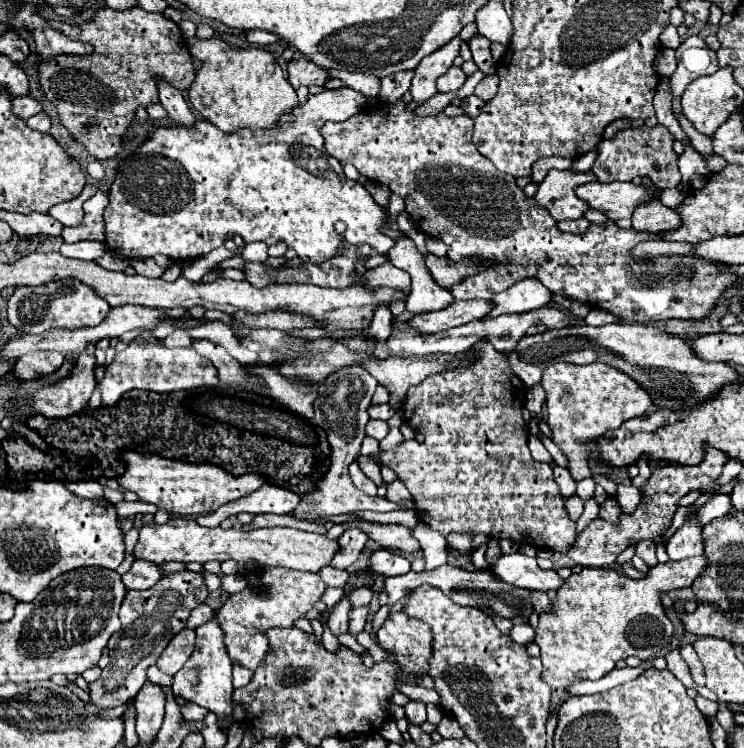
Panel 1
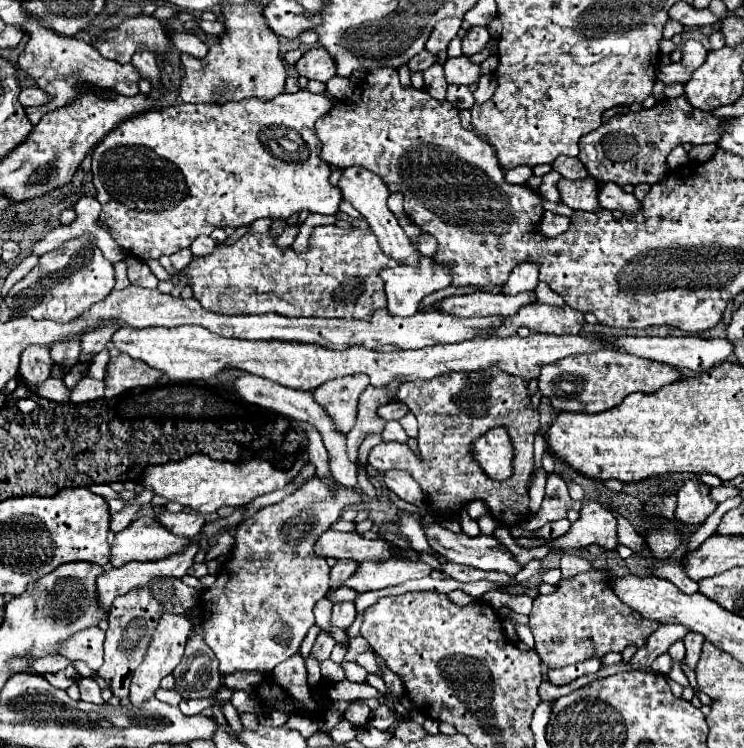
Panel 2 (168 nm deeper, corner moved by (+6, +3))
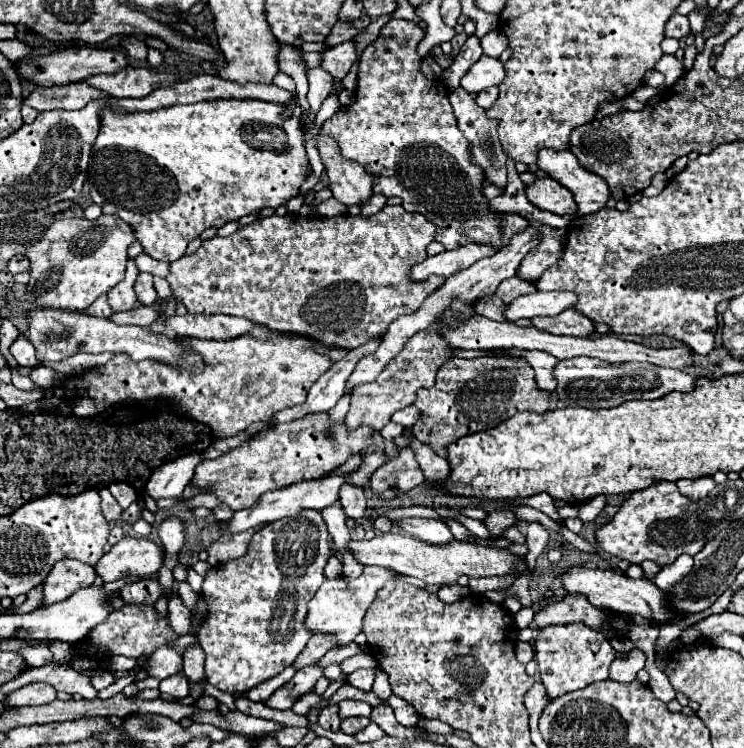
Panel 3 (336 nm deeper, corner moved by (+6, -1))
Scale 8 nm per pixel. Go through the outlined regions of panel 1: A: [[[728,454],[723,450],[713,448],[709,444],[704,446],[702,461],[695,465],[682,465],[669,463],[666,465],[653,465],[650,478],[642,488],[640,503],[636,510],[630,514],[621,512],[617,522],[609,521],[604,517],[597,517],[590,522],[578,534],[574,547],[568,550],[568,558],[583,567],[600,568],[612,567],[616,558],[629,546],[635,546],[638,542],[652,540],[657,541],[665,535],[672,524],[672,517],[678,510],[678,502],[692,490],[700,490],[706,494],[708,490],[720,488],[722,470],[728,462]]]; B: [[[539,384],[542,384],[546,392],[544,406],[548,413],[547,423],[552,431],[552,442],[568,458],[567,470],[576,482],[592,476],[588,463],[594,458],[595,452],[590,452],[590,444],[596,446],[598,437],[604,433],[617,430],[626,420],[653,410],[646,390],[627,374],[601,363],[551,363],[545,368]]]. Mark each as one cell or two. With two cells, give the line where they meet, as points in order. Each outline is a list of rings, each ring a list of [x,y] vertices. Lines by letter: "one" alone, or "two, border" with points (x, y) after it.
A: one
B: one

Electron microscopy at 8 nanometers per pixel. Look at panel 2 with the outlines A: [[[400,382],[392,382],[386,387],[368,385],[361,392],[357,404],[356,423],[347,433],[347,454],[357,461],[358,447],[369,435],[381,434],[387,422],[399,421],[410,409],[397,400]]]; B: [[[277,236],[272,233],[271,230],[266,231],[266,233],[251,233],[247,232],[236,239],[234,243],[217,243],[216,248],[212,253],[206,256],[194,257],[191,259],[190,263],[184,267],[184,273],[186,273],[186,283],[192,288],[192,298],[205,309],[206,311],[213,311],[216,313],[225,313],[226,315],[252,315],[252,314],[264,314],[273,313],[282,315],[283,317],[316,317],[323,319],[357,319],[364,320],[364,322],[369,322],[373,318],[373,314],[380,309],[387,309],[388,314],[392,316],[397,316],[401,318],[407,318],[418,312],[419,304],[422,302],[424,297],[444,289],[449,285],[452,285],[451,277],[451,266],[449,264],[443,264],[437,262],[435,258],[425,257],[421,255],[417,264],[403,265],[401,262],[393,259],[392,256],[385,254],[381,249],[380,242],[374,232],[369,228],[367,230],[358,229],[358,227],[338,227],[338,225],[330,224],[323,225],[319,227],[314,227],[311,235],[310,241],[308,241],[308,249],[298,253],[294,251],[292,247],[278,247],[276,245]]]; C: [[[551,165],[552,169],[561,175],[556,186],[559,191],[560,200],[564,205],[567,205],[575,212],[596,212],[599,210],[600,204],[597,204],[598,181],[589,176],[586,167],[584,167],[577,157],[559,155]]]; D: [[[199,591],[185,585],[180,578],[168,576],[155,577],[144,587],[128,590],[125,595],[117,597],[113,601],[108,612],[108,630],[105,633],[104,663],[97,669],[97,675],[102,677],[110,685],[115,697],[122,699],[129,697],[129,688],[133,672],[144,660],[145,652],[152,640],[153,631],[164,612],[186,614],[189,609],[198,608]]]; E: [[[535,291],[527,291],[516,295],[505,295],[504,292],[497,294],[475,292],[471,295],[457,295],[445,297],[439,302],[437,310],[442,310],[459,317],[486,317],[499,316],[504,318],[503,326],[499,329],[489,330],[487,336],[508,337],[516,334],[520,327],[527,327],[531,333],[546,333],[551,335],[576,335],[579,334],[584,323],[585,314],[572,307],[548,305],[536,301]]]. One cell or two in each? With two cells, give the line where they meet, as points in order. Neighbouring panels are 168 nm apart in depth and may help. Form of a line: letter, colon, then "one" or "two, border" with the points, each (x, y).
A: two, border (396, 399), (383, 404), (376, 412), (387, 421)
B: two, border (400, 263), (398, 266), (384, 268), (380, 272), (386, 295), (386, 307)
C: two, border (589, 177), (579, 179), (561, 178)
D: one
E: two, border (536, 302), (523, 306), (515, 314), (504, 318)

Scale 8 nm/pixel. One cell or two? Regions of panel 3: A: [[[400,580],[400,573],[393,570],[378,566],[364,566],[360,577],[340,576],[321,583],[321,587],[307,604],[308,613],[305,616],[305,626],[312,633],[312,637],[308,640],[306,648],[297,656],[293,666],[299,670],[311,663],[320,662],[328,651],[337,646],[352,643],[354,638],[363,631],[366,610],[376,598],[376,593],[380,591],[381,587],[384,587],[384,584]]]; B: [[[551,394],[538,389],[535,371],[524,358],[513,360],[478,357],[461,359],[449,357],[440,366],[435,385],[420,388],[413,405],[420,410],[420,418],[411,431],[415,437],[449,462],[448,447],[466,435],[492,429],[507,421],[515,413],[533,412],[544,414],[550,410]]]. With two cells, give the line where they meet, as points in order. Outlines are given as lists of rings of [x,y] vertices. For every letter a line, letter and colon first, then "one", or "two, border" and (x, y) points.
A: two, border (312, 633), (327, 633), (337, 645)
B: one

